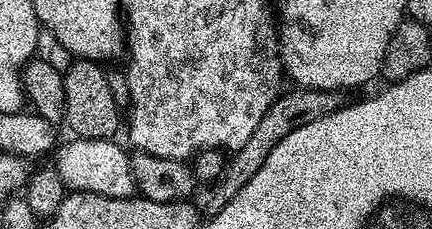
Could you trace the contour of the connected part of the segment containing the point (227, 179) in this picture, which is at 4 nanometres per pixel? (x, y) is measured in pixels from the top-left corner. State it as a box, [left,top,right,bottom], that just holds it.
[209,87,344,212]

